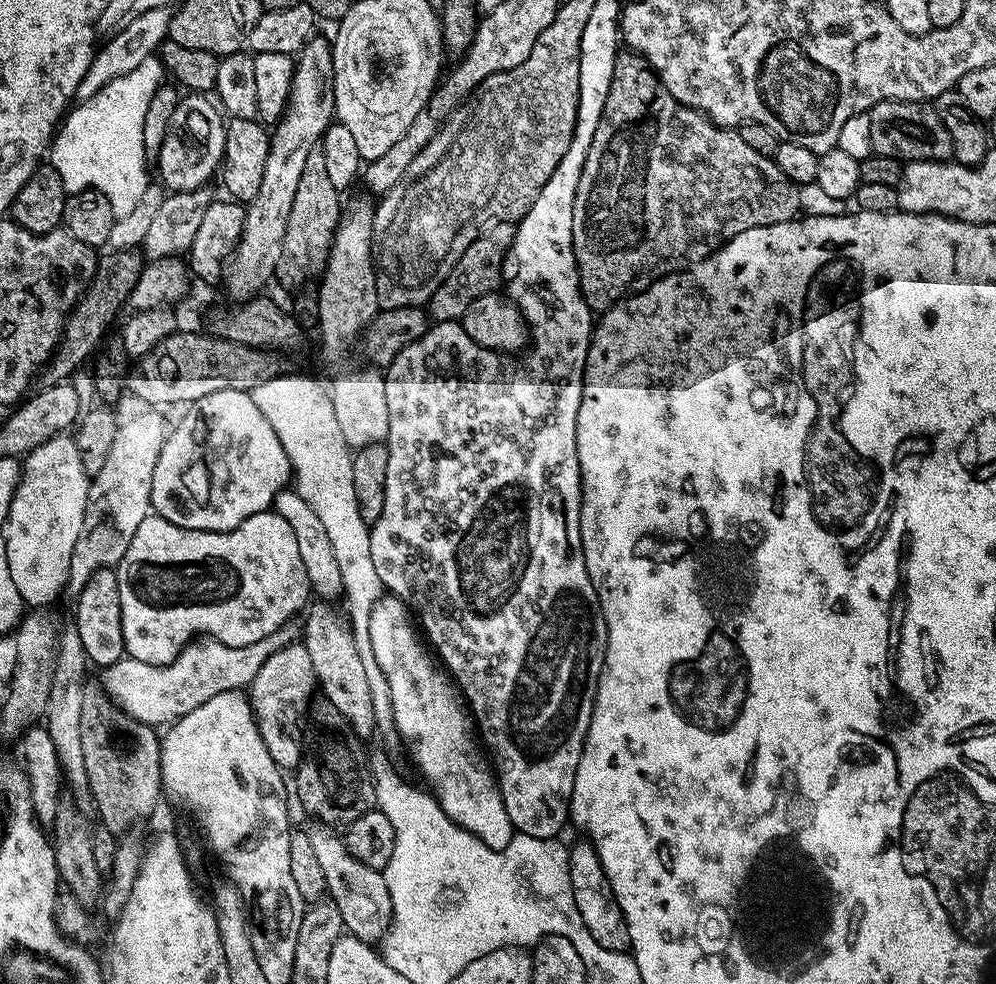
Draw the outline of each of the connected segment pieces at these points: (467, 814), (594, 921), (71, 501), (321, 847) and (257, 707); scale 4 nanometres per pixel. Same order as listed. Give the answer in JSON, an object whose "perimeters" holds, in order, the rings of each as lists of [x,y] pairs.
{"perimeters":[[[[391,594],[381,595],[370,614],[368,637],[370,646],[374,650],[374,658],[378,658],[378,666],[388,683],[387,699],[392,700],[392,720],[396,723],[401,738],[408,740],[412,760],[420,767],[421,774],[428,779],[427,787],[439,800],[440,809],[457,826],[474,834],[482,842],[486,842],[486,846],[504,849],[512,840],[514,829],[510,822],[510,814],[506,814],[506,802],[502,802],[495,771],[474,735],[473,721],[462,703],[462,696],[457,685],[451,675],[438,663],[429,645],[422,639],[410,615],[408,605],[403,604],[400,599]]],[[[580,838],[568,850],[568,865],[570,866],[570,886],[574,890],[574,906],[582,914],[582,922],[586,922],[586,930],[594,937],[598,946],[606,946],[606,950],[628,952],[632,947],[630,930],[626,926],[626,918],[618,906],[618,898],[610,886],[610,878],[606,878],[606,870],[602,870],[602,862],[598,858],[592,841]]],[[[61,434],[42,442],[40,446],[33,449],[27,456],[23,457],[20,470],[20,481],[16,486],[16,493],[10,502],[10,514],[8,520],[2,526],[2,539],[6,542],[6,562],[10,566],[10,578],[14,578],[14,586],[18,594],[28,606],[52,606],[60,596],[60,591],[65,591],[68,582],[68,570],[70,568],[70,554],[74,552],[74,542],[78,542],[78,530],[82,530],[82,518],[86,514],[86,498],[88,497],[88,485],[90,477],[82,466],[82,458],[78,458],[78,446],[71,435]]],[[[319,822],[309,823],[306,831],[310,838],[311,846],[318,862],[322,866],[322,878],[326,878],[326,892],[330,897],[331,903],[338,906],[338,914],[342,914],[342,922],[345,929],[351,935],[357,936],[359,940],[369,942],[383,941],[384,933],[392,925],[392,903],[390,902],[390,890],[386,886],[386,878],[383,871],[379,868],[366,866],[358,858],[354,858],[348,852],[347,846],[339,835],[335,836],[333,829],[327,824]]],[[[293,642],[272,652],[258,670],[250,685],[252,710],[256,713],[256,725],[270,750],[270,758],[282,770],[296,769],[302,759],[300,748],[300,719],[305,719],[318,688],[316,671],[310,662],[310,654],[302,642]]]]}

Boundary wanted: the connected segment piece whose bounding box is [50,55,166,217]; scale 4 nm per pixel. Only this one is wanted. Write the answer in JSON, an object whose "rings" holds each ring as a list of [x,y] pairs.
{"rings":[[[155,55],[146,57],[130,73],[114,78],[89,100],[79,101],[65,115],[50,145],[50,162],[62,178],[64,191],[96,184],[112,197],[118,217],[134,210],[134,205],[142,199],[142,190],[150,183],[149,165],[144,158],[142,122],[146,122],[150,98],[154,98],[165,80],[166,73],[159,59]]]}

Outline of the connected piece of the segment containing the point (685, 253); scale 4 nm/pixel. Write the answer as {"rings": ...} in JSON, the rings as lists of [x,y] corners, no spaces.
{"rings":[[[631,50],[617,52],[614,62],[614,82],[610,82],[610,94],[606,98],[606,106],[602,110],[598,130],[594,130],[594,142],[590,142],[590,154],[586,154],[586,166],[582,166],[578,194],[574,194],[573,252],[579,268],[581,294],[593,313],[602,314],[619,300],[646,290],[664,276],[682,272],[685,268],[702,262],[718,251],[726,241],[742,234],[742,230],[754,230],[758,226],[795,220],[800,211],[799,187],[793,180],[786,178],[782,170],[778,170],[773,157],[758,154],[753,147],[746,146],[736,130],[722,128],[709,120],[704,113],[674,99],[670,90],[666,90],[660,77],[653,72],[643,56]]]}

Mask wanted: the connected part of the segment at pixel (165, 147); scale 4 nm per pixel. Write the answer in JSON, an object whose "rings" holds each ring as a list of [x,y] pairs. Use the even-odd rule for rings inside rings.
{"rings":[[[204,94],[181,95],[178,106],[174,110],[174,118],[170,118],[170,126],[166,130],[166,138],[162,142],[162,150],[155,160],[155,167],[160,167],[159,183],[168,192],[189,192],[205,187],[212,175],[217,175],[224,159],[225,121],[220,121],[222,112],[215,103],[208,101]]]}

